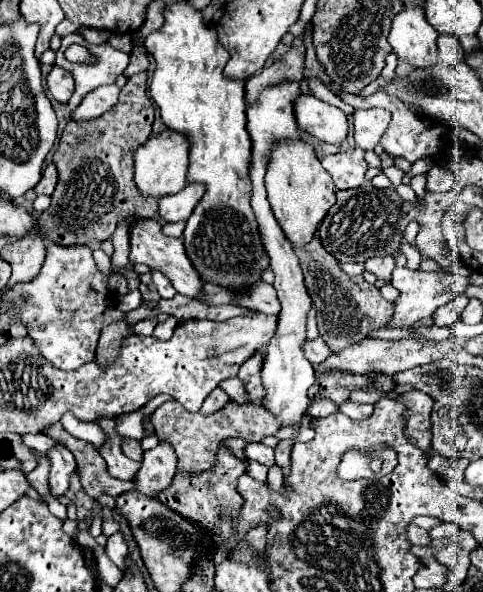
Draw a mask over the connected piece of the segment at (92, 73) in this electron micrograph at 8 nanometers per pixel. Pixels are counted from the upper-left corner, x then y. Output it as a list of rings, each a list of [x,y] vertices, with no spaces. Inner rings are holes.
[[[72,33],[66,35],[62,39],[60,49],[56,51],[56,65],[64,67],[66,71],[70,71],[74,75],[76,81],[76,91],[68,101],[70,109],[76,109],[80,105],[80,101],[84,99],[86,93],[106,83],[114,83],[118,75],[122,75],[122,71],[128,65],[128,53],[112,47],[110,43],[104,45],[86,45],[86,49],[90,51],[90,55],[94,57],[94,63],[72,63],[64,57],[64,51],[72,45],[72,43],[80,43],[80,35]]]

